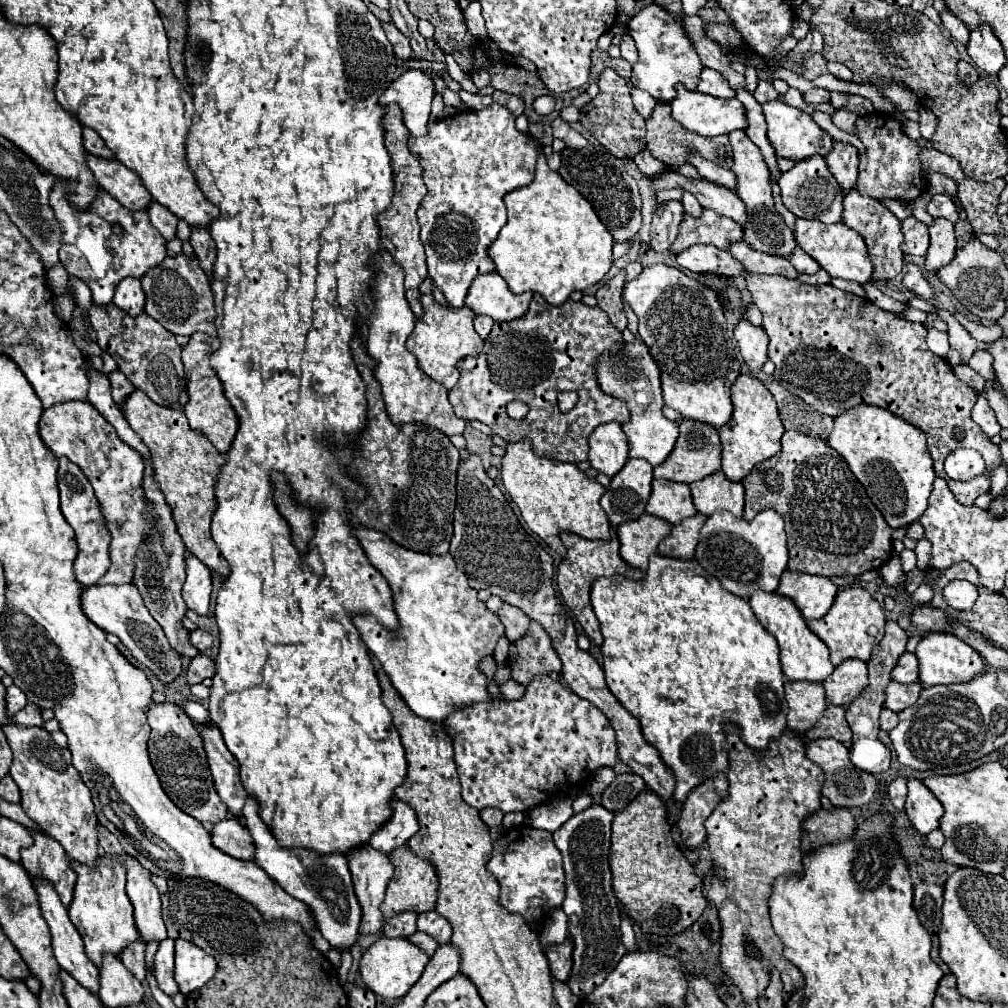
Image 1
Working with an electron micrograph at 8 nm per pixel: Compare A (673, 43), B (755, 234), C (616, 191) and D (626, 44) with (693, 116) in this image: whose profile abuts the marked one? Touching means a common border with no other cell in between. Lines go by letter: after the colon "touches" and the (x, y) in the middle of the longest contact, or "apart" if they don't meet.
A: touches (685, 88)
B: touches (736, 130)
C: apart
D: apart

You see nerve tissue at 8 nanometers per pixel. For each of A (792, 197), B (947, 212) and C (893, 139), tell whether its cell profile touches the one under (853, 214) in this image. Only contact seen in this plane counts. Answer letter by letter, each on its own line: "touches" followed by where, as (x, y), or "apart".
A: touches (842, 207)
B: apart
C: touches (866, 195)

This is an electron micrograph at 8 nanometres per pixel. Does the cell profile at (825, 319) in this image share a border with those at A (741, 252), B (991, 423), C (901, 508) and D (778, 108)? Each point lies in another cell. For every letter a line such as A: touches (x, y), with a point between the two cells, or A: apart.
A: touches (772, 274)
B: touches (974, 421)
C: touches (902, 419)
D: apart

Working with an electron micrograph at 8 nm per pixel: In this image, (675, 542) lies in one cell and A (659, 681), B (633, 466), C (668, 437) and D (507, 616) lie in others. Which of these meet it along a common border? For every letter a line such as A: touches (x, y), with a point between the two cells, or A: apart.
A: touches (674, 557)
B: apart
C: apart
D: apart

